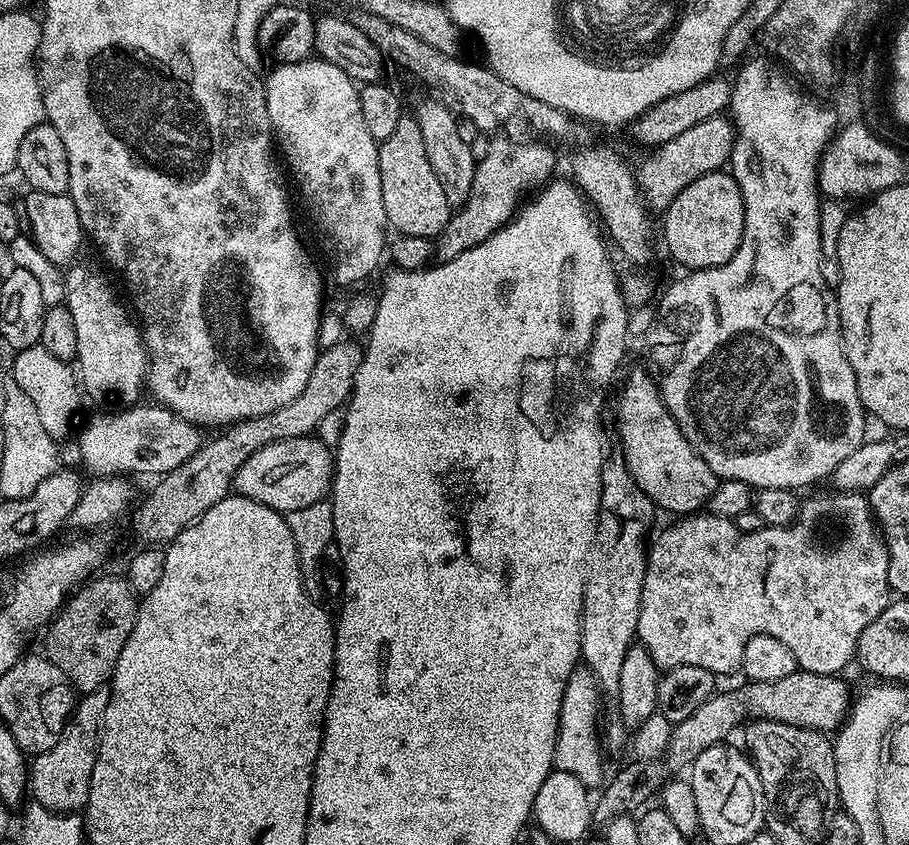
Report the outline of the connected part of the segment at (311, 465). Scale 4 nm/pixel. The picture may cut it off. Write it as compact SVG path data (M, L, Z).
M314 436L280 439L268 443L242 464L234 479L235 491L262 506L270 506L278 513L287 514L310 506L310 502L327 497L335 472L335 457L329 445Z

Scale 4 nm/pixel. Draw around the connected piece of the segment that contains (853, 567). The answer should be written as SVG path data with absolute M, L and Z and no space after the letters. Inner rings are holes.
M827 491L810 497L808 501L805 499L800 505L796 519L791 524L787 524L785 528L765 526L753 532L740 532L736 523L726 517L711 514L688 514L677 519L680 520L677 524L661 530L660 537L653 544L651 541L646 552L648 565L644 571L642 598L636 627L639 643L644 645L650 658L654 658L657 668L667 670L678 666L702 666L713 674L737 671L742 662L742 654L746 650L746 642L750 642L750 638L758 634L770 634L770 638L778 638L778 642L783 642L789 648L790 654L794 654L797 669L802 671L834 676L843 673L843 668L851 660L853 663L856 647L862 638L862 630L866 630L866 626L870 626L870 622L874 622L874 618L878 618L878 614L882 614L882 610L886 610L890 602L890 589L887 582L888 550L881 529L873 517L869 497L863 491Z

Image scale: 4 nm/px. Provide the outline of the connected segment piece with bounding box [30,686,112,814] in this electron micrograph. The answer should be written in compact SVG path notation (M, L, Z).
M111 687L95 688L92 692L85 692L79 697L74 711L64 728L64 733L50 746L50 750L39 753L30 764L30 796L35 803L43 808L48 808L51 812L71 812L79 813L88 805L88 795L90 794L90 778L94 774L94 762L96 761L96 749L98 747L98 737L104 722L106 706L110 702Z

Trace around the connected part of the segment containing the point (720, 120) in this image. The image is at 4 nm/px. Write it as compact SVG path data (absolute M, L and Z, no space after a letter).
M727 115L706 118L706 122L698 122L698 126L690 126L678 138L670 138L661 148L649 151L648 157L635 169L634 175L640 191L651 211L663 214L668 211L670 202L678 198L678 194L690 182L708 172L719 172L732 159L732 143L736 141L736 129Z

